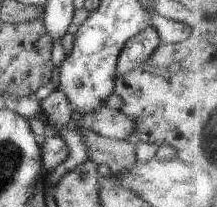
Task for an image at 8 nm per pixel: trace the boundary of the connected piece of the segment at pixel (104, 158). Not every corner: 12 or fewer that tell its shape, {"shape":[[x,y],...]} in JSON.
{"shape":[[80,133],[88,160],[117,176],[137,162],[132,141]]}

